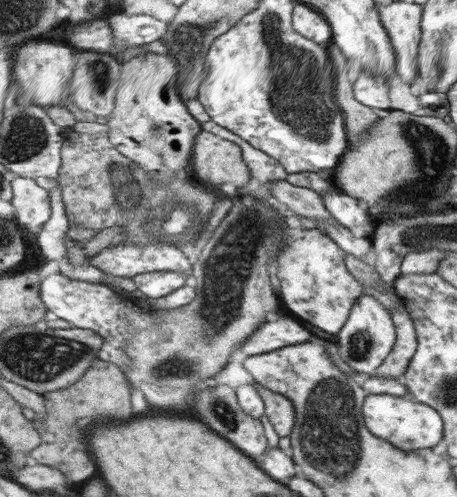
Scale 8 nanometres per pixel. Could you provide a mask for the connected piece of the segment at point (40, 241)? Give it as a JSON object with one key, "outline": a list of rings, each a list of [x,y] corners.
{"outline":[[[59,182],[55,188],[51,188],[48,193],[50,202],[50,217],[42,224],[39,233],[37,233],[37,246],[41,250],[43,258],[47,261],[59,261],[65,252],[63,245],[63,236],[66,236],[68,220],[65,215],[65,204],[61,197],[61,186]]]}

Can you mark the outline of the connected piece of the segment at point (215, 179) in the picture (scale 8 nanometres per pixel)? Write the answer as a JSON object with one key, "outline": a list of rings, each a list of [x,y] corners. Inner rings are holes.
{"outline":[[[201,131],[193,146],[195,181],[218,186],[230,182],[236,188],[247,184],[249,169],[241,158],[240,148],[214,134]]]}

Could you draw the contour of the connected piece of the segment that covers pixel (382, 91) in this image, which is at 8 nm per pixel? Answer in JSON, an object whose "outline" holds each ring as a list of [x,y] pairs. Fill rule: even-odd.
{"outline":[[[361,72],[352,84],[352,93],[357,102],[384,113],[389,110],[387,97],[389,87],[390,84],[383,75],[369,75]]]}

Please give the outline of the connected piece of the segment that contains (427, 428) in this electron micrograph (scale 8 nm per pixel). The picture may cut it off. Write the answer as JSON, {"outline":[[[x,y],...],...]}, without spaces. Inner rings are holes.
{"outline":[[[388,393],[365,395],[365,422],[369,424],[369,432],[393,444],[401,452],[419,451],[421,448],[431,448],[441,440],[441,416],[429,405],[411,401],[404,396],[391,396]]]}

